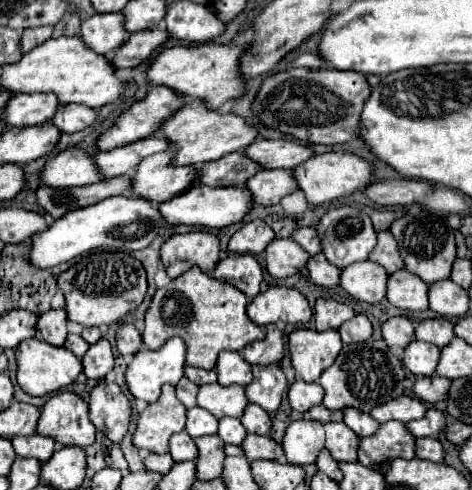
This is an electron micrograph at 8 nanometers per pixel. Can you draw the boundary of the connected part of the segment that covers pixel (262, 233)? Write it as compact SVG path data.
M255 219L251 223L245 223L231 239L229 239L229 251L231 253L263 253L265 247L275 239L273 229L261 219Z

